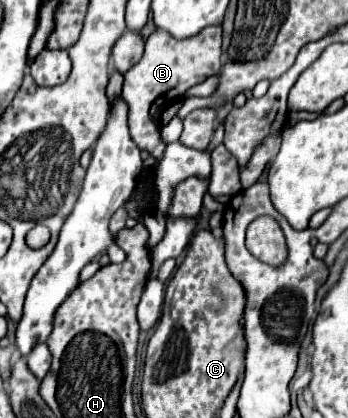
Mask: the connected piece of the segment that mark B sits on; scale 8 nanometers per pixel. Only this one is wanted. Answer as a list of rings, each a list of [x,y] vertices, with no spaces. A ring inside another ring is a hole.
[[[206,27],[200,31],[200,35],[194,35],[184,41],[178,41],[170,33],[156,29],[146,41],[142,59],[132,67],[132,71],[124,73],[122,97],[130,107],[128,115],[130,135],[138,145],[138,149],[148,151],[150,157],[154,157],[156,161],[164,157],[166,149],[166,143],[160,137],[160,125],[152,125],[154,117],[158,115],[158,109],[166,105],[166,101],[182,97],[190,87],[220,73],[222,67],[220,45],[222,45],[222,27]],[[158,99],[162,99],[164,103],[158,103]]]

